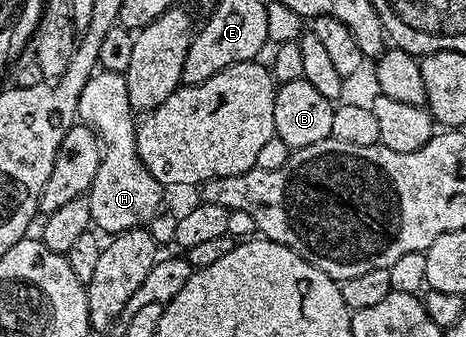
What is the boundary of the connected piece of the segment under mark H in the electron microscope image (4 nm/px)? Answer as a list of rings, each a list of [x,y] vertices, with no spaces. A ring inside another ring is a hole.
[[[112,70],[93,72],[88,82],[84,82],[84,90],[80,90],[78,120],[97,134],[102,146],[100,168],[96,170],[96,178],[88,193],[91,225],[99,233],[109,234],[149,225],[150,219],[163,207],[164,185],[146,169],[138,157],[136,120],[128,102],[125,75]]]

